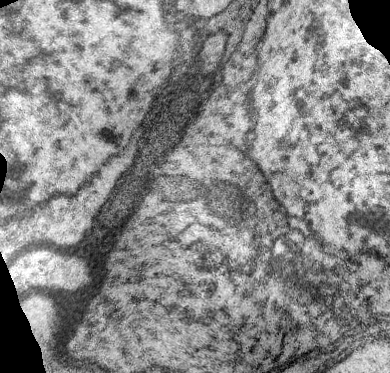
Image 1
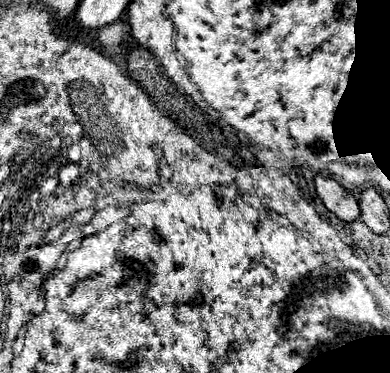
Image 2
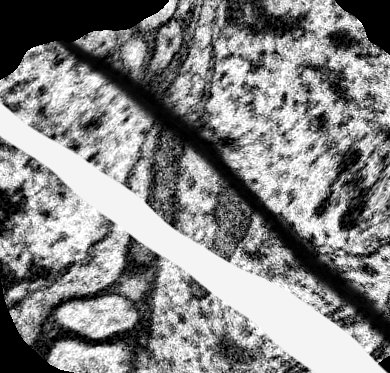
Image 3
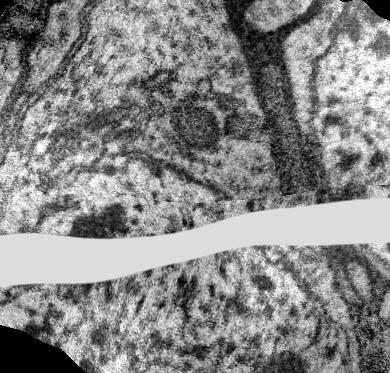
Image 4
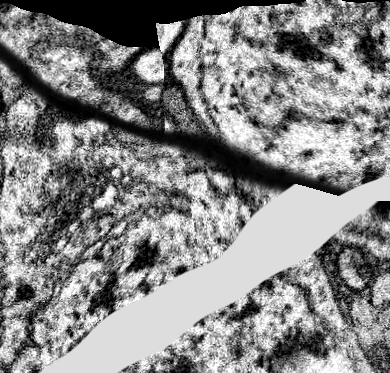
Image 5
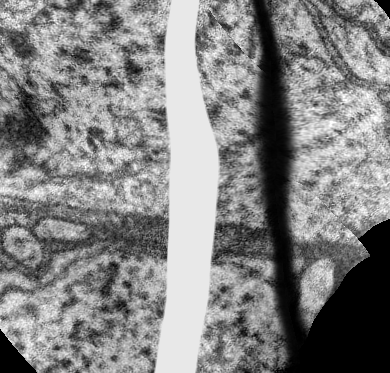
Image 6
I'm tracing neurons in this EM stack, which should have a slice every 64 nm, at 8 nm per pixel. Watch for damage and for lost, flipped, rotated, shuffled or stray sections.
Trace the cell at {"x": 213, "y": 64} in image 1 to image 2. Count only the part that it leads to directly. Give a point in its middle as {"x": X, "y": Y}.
{"x": 335, "y": 197}

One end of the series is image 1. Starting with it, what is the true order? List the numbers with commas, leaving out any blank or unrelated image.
1, 4, 6, 3, 2, 5

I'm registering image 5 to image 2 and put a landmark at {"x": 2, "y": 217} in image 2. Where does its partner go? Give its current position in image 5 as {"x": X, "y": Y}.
{"x": 42, "y": 243}

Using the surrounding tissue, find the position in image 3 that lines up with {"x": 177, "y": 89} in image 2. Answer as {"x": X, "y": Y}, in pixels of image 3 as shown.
{"x": 155, "y": 170}

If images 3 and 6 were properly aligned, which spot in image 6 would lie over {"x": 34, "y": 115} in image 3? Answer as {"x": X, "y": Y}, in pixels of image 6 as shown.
{"x": 135, "y": 364}

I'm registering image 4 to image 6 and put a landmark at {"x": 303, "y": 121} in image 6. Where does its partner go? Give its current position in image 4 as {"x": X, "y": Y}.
{"x": 134, "y": 42}

